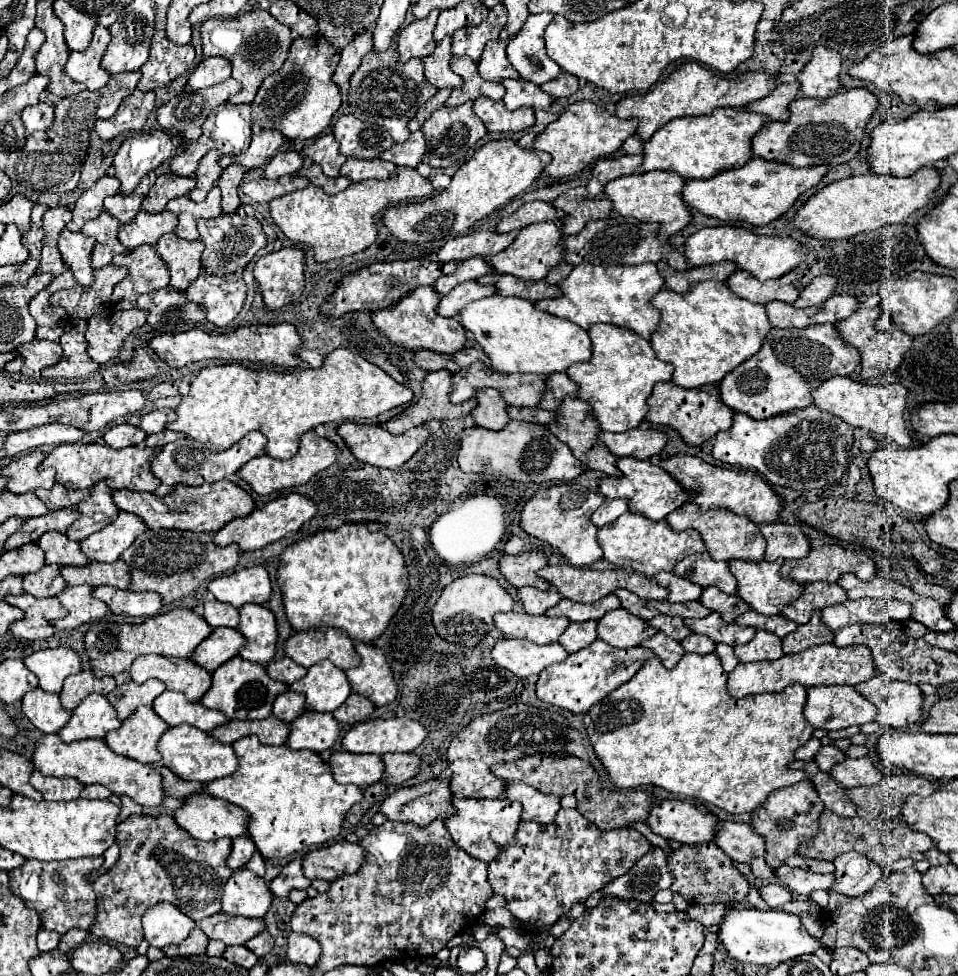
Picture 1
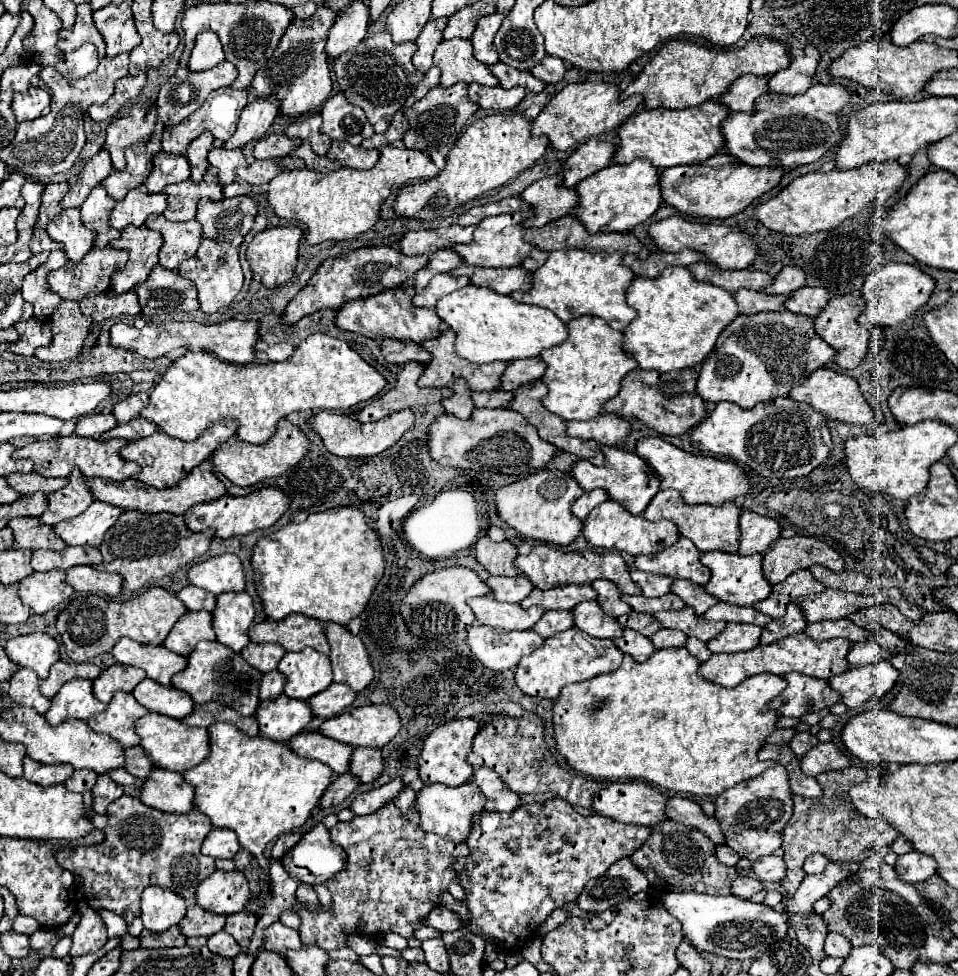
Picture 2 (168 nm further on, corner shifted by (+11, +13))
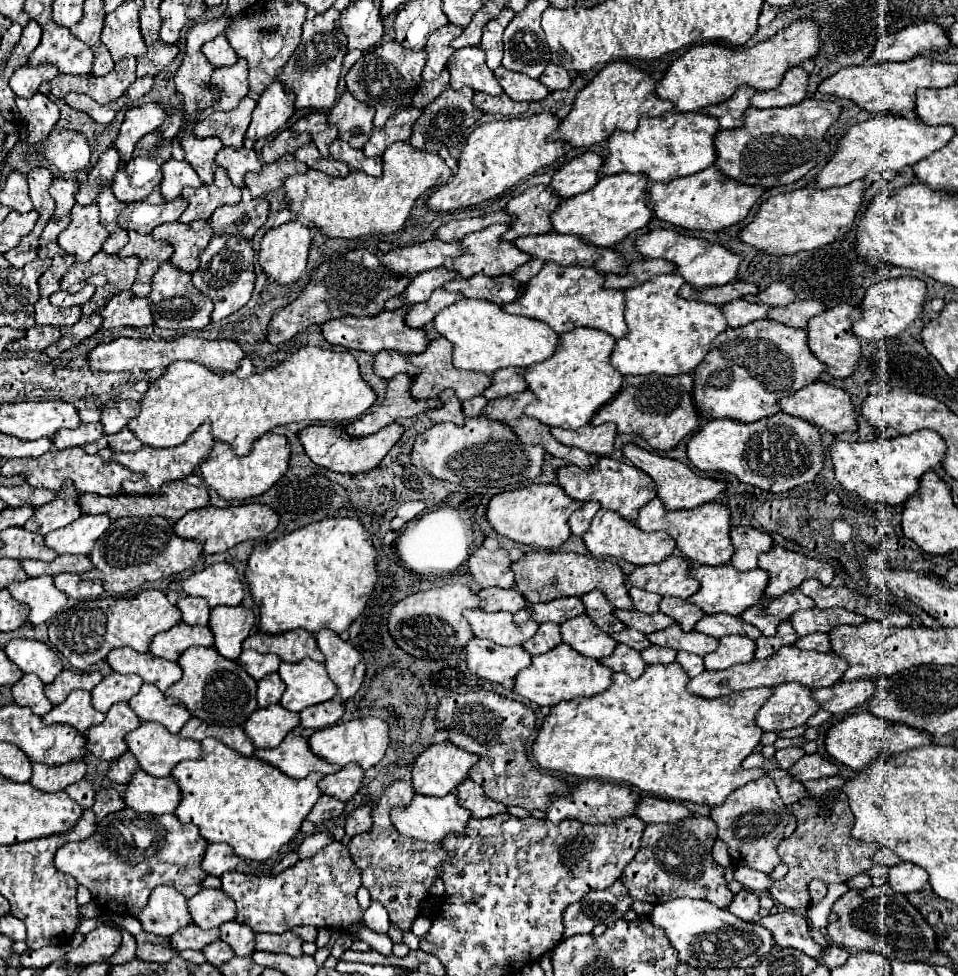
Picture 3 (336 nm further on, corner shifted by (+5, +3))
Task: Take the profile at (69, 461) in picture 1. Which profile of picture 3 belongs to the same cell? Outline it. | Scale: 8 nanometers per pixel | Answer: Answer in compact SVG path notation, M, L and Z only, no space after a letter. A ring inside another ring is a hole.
M66 448L66 450L50 450L38 458L10 458L2 464L4 476L24 474L26 482L36 488L48 488L48 490L60 490L66 480L72 480L78 492L94 492L104 496L118 496L122 494L122 482L132 480L134 474L126 468L122 468L118 462L112 460L112 450L100 450L98 454L86 454L84 448Z

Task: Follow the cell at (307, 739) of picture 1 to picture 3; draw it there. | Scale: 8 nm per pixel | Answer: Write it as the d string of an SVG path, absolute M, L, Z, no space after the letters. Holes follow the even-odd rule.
M280 704L260 708L244 724L246 734L256 742L256 748L276 748L286 734L300 726L300 714L286 710Z

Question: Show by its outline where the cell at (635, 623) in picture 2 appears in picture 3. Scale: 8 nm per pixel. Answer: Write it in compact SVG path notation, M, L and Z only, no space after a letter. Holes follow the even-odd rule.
M624 628L622 632L612 634L612 636L614 636L616 642L628 644L628 646L632 646L632 648L636 648L636 650L646 650L646 648L650 646L650 640L646 638L646 634L638 632L638 630L634 630L634 628Z

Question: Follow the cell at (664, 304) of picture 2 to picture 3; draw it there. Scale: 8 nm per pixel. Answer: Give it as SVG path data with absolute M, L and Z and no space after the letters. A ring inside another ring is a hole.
M662 274L652 280L624 290L626 298L626 324L628 336L620 338L614 346L610 364L622 374L662 374L678 376L694 372L696 366L710 352L718 334L728 328L722 308L708 302L684 300L678 290L684 278L678 274Z

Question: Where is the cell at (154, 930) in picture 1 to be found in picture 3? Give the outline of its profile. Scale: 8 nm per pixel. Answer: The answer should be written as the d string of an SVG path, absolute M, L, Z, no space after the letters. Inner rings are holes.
M170 886L154 888L142 914L138 914L138 920L146 932L158 936L172 936L192 924L186 898Z

